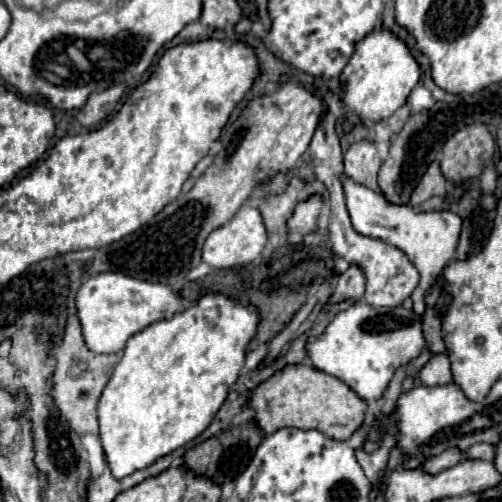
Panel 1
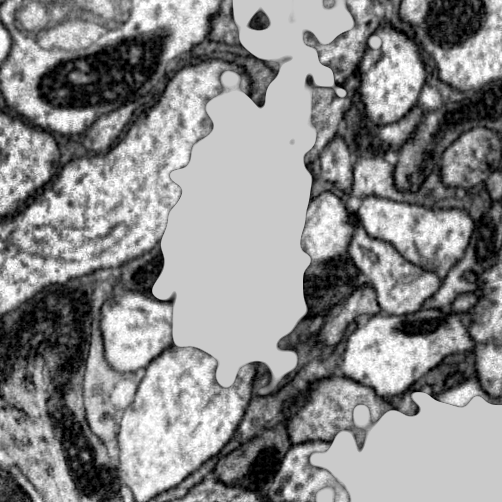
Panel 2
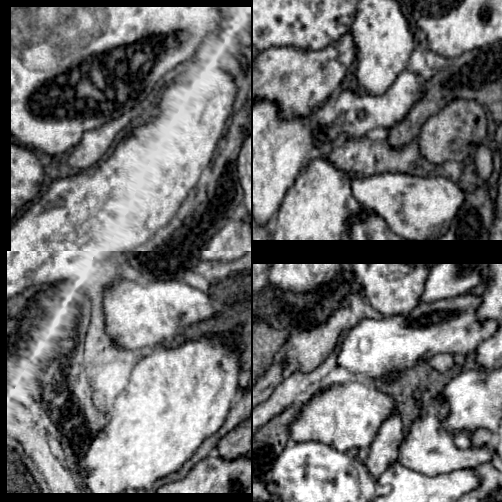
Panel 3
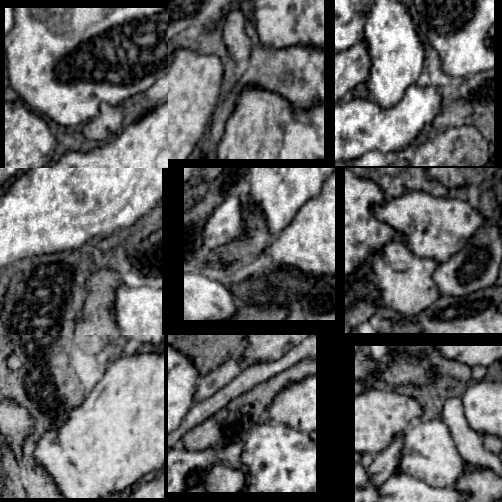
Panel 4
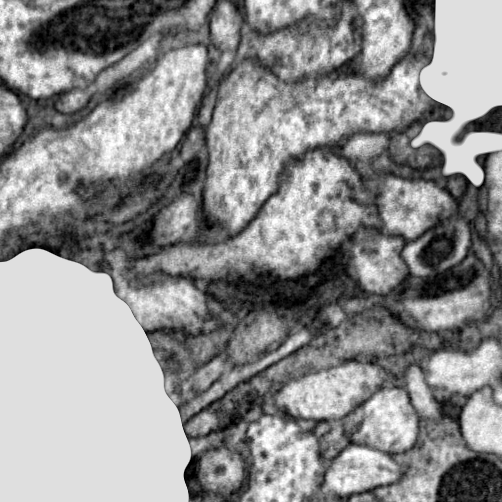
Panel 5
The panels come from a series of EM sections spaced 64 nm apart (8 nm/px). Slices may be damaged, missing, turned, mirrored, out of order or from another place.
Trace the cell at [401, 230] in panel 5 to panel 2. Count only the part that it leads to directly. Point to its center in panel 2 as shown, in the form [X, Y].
[435, 240]

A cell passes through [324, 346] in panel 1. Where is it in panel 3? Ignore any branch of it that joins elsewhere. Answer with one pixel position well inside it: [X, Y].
[452, 326]

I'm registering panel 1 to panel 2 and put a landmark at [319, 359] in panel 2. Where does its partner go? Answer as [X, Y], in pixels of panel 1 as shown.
[302, 348]

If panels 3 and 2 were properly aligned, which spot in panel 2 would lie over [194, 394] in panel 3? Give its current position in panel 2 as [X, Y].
[198, 414]

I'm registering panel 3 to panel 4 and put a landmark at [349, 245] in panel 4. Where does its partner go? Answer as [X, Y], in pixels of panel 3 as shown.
[338, 230]

